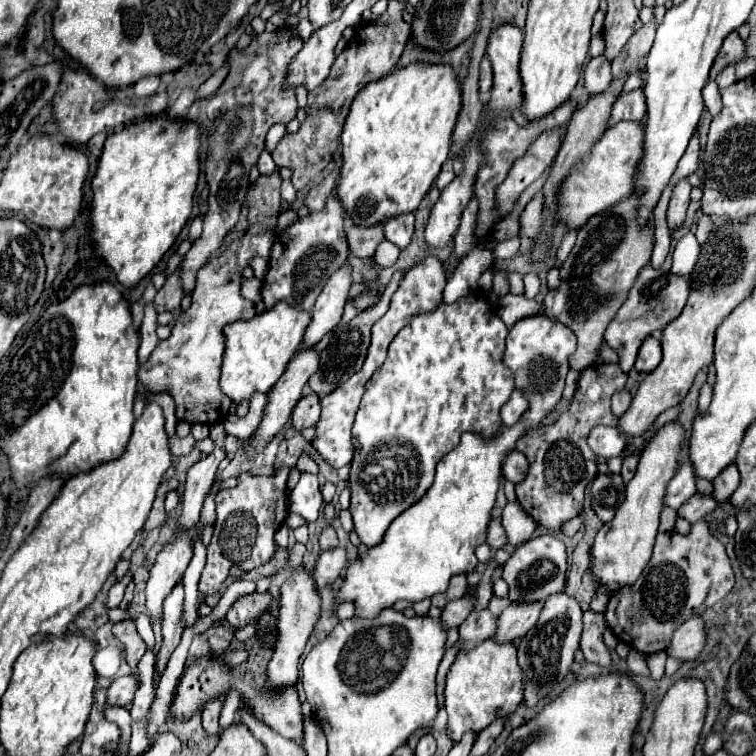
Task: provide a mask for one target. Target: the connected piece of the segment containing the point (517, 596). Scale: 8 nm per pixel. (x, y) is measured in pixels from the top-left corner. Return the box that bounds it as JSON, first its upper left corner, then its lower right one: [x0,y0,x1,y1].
[502,535,566,603]

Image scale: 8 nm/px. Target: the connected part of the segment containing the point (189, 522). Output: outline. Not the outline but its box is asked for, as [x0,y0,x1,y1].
[176,423,226,533]

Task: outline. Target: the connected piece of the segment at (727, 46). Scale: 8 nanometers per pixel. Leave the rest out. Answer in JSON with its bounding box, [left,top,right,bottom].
[710,31,748,79]

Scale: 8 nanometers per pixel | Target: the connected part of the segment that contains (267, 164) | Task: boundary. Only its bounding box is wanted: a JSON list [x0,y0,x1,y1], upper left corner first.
[258,149,276,175]

